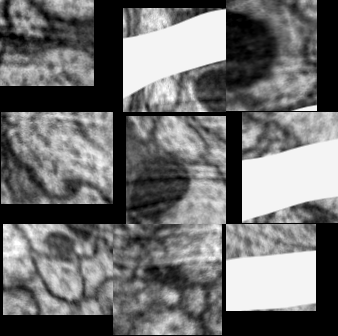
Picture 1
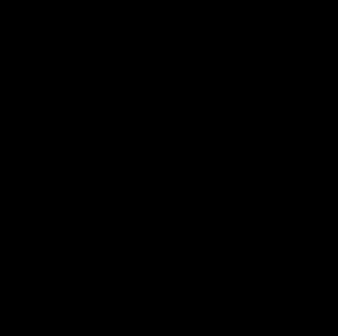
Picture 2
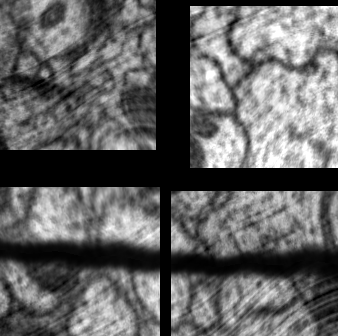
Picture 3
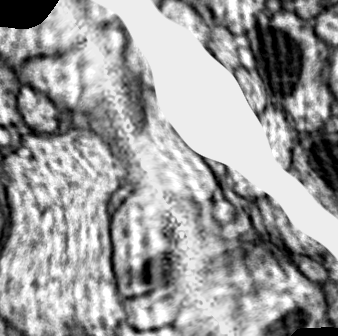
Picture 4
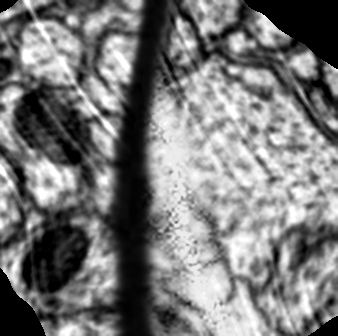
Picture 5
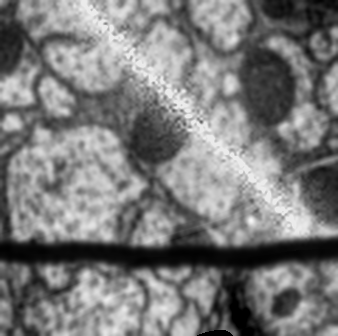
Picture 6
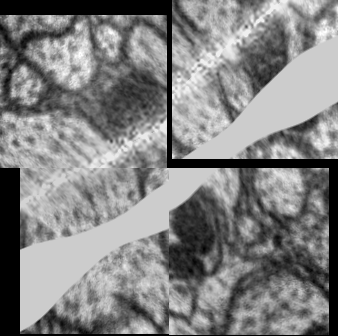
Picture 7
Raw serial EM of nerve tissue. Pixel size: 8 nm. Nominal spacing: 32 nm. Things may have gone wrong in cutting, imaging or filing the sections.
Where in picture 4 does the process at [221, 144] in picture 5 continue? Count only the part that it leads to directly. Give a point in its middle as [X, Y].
[56, 264]

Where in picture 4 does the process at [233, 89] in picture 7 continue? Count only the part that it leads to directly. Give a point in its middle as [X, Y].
[253, 91]

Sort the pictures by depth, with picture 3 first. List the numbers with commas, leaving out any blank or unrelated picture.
3, 6, 1, 5, 4, 7

